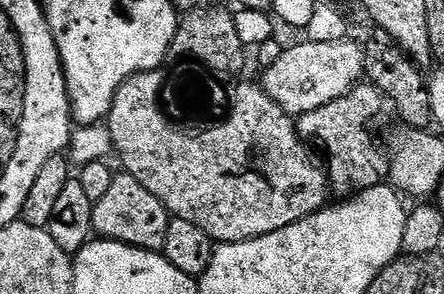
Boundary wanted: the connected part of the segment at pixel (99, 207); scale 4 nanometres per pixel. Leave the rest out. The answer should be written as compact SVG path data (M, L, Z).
M126 172L116 173L112 177L109 192L105 192L105 196L101 196L101 200L94 202L91 208L91 229L100 239L124 242L152 252L162 251L165 232L169 232L171 220L161 200L157 200L153 192L141 188L141 184L137 184L137 180Z

